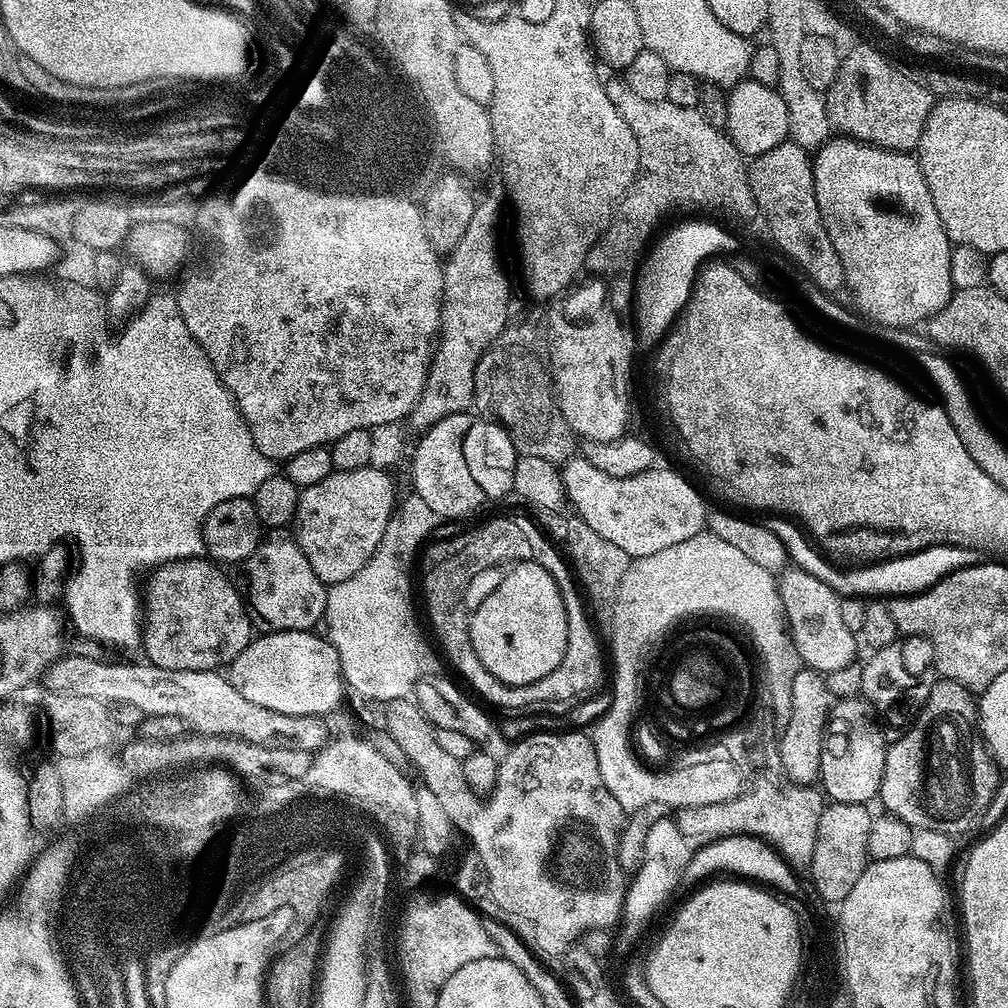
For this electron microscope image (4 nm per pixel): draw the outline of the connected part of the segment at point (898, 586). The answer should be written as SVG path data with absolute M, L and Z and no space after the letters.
M772 518L767 521L767 525L771 532L778 534L778 542L782 542L782 546L786 546L788 559L797 569L809 572L814 578L820 579L841 598L910 596L924 591L925 588L931 588L949 572L954 572L957 568L966 568L970 564L981 563L982 560L981 553L975 552L973 548L957 548L954 544L942 544L924 548L921 552L912 552L908 555L886 559L883 562L865 563L863 566L848 566L852 568L835 568L834 565L827 564L827 562L832 562L829 562L817 551L813 541L791 519Z

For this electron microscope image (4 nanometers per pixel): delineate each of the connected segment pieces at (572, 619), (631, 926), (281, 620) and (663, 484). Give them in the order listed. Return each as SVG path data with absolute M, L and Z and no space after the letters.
M579 589L561 592L563 606L567 616L566 651L562 661L546 677L538 682L524 684L522 687L507 685L510 692L516 692L516 704L509 704L505 709L512 714L526 711L526 708L540 704L558 704L574 698L591 695L602 678L602 650L595 630L586 616L583 597Z
M671 817L659 819L652 825L646 836L646 858L643 860L642 870L633 875L625 891L624 915L619 932L621 931L620 936L626 945L632 946L641 938L642 927L655 916L678 884L680 886L683 883L691 855L689 841L678 830Z
M272 534L272 536L267 540L267 538L261 539L259 543L257 543L256 549L249 554L242 561L242 569L244 568L244 590L242 586L242 601L244 603L244 607L246 609L246 615L249 624L252 625L253 629L259 630L261 633L267 634L270 632L306 632L312 629L315 629L315 624L319 625L321 623L323 614L324 614L324 602L327 596L326 593L326 585L323 584L317 577L313 574L313 571L310 570L309 563L306 562L306 558L302 554L299 547L297 547L295 541L288 537L288 540L284 536L280 536L284 534Z
M573 458L562 468L567 503L576 507L575 515L583 519L591 530L624 550L631 558L658 554L658 550L678 546L678 542L686 542L686 538L694 535L692 514L700 506L700 492L686 477L679 476L672 468L660 467L653 466L647 472L634 474L630 478L610 478L610 474L602 474L590 466L588 460Z

